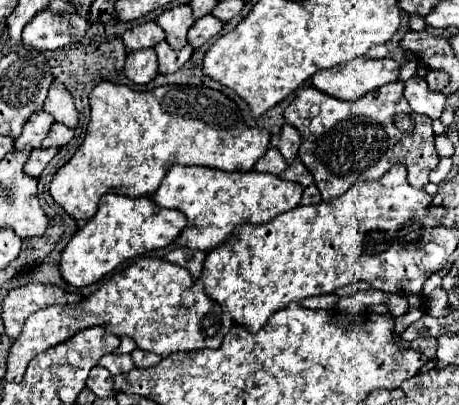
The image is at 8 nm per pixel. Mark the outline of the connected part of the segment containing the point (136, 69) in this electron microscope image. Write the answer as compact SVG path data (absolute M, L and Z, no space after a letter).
M153 48L135 50L127 54L125 76L135 84L149 84L157 76L157 54Z

